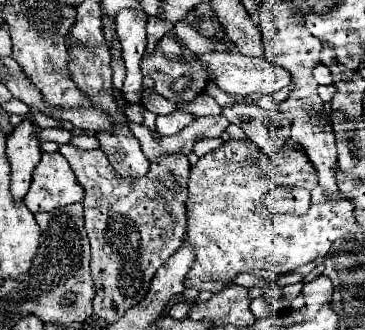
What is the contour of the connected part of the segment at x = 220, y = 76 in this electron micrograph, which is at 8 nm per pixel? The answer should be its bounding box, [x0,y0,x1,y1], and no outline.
[199,52,291,96]

